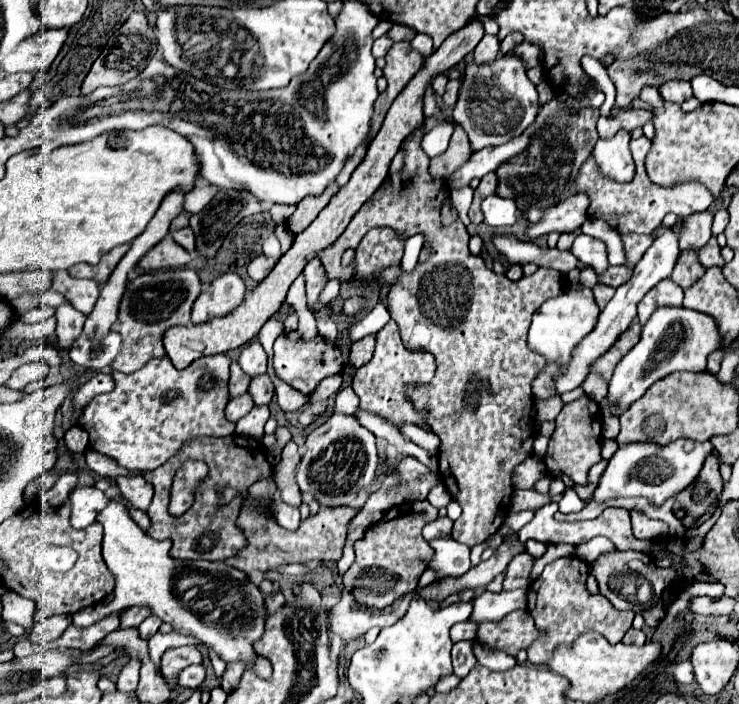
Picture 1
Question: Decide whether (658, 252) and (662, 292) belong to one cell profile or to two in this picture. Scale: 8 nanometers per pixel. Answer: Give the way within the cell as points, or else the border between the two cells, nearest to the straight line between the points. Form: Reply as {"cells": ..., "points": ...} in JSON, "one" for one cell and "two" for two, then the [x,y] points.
{"cells":"two","points":[[637,320],[637,305],[640,303],[640,300],[642,300],[642,298],[654,286],[656,286],[658,282],[660,282],[660,280],[670,277]]}

